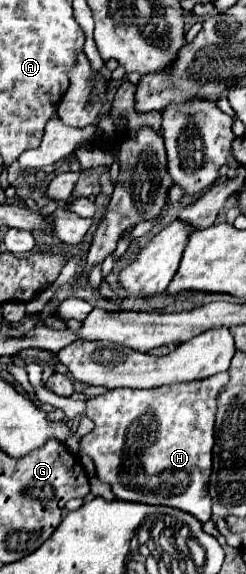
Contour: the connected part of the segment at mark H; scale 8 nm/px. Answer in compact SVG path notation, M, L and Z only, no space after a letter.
M17 360L22 367L24 367L28 373L30 384L35 389L36 399L41 403L48 403L55 406L62 411L65 411L65 415L72 423L77 416L87 415L93 423L95 423L95 429L91 433L87 433L85 437L81 437L81 453L89 455L95 463L95 469L97 469L97 477L103 481L103 483L109 483L111 485L111 491L115 493L117 499L123 499L123 501L137 501L137 503L153 503L153 505L169 505L169 507L177 507L181 511L187 511L191 515L195 515L201 523L205 523L209 517L211 517L211 497L209 497L209 477L211 477L211 449L213 449L213 423L215 423L215 411L217 411L217 395L219 391L223 389L223 385L229 381L229 375L227 373L219 373L219 375L213 375L211 379L203 379L203 381L195 381L195 383L171 383L171 385L163 385L163 387L151 387L151 389L111 389L107 391L105 395L99 395L99 397L93 397L93 399L79 399L79 397L61 397L53 393L51 390L45 387L42 382L43 368L40 364L33 362L26 364L23 360Z

